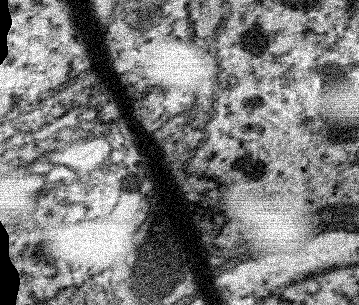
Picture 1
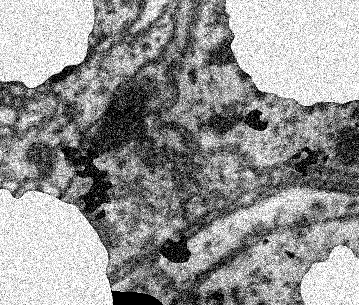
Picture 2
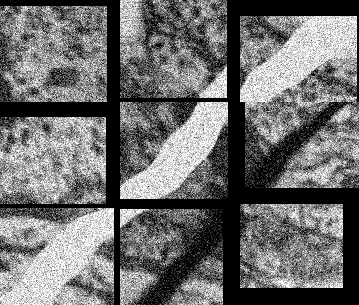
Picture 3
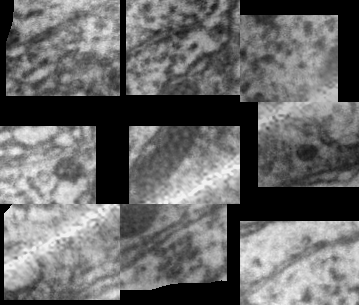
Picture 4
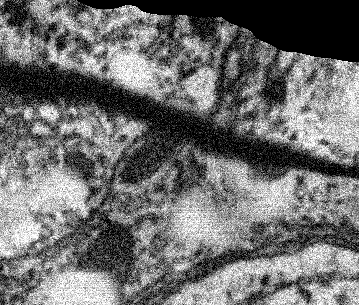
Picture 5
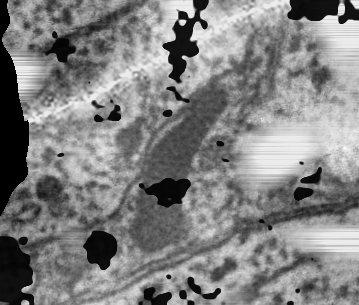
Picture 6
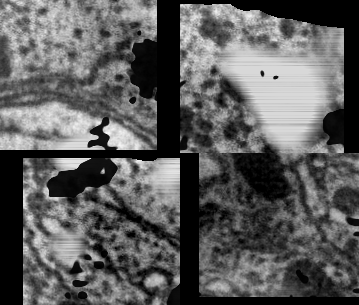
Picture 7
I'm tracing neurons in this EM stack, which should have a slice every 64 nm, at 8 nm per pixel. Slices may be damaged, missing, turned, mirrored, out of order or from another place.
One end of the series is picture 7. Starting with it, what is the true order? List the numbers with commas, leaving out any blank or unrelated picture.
7, 2, 5, 4, 1, 6, 3

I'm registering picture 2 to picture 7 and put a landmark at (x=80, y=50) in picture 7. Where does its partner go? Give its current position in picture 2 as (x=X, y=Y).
(x=262, y=143)

